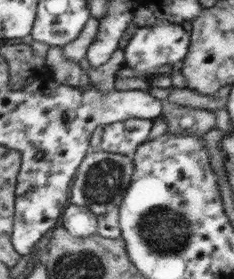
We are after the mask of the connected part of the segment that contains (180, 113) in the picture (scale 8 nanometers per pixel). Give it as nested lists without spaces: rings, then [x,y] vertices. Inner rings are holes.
[[[164,100],[161,103],[160,115],[167,122],[167,132],[171,135],[202,135],[216,126],[216,112],[180,107]]]

